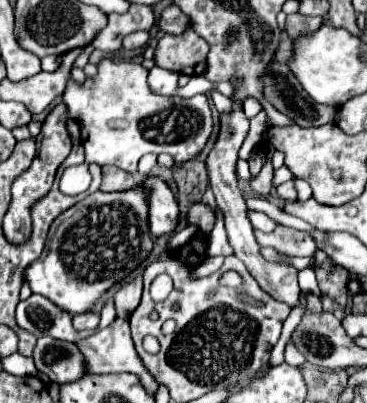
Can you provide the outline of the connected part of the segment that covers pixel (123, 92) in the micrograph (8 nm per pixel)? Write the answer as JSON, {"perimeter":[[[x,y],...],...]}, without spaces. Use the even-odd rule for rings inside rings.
{"perimeter":[[[103,57],[97,63],[97,75],[87,77],[83,85],[69,79],[61,99],[69,117],[81,125],[85,159],[97,165],[117,165],[129,173],[137,171],[137,161],[147,153],[169,153],[177,163],[185,163],[203,151],[213,133],[213,115],[207,95],[193,95],[189,99],[155,95],[147,85],[147,69],[135,61],[117,63],[113,57]]]}

